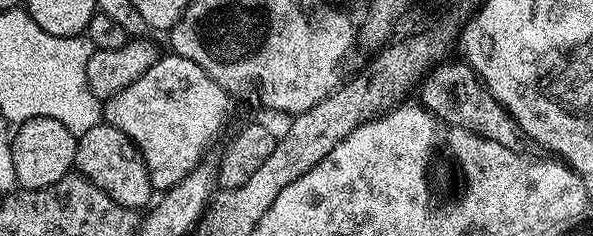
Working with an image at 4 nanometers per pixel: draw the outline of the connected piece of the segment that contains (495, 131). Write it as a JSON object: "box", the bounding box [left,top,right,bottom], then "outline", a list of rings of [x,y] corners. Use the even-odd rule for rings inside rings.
{"box":[419,59,518,146],"outline":[[[457,59],[449,65],[433,64],[423,74],[420,85],[419,104],[427,109],[437,122],[445,126],[452,125],[456,129],[467,129],[480,134],[481,137],[490,137],[496,143],[515,146],[518,130],[515,121],[506,110],[497,103],[491,93],[484,88],[483,81],[468,68],[463,60]]]}

